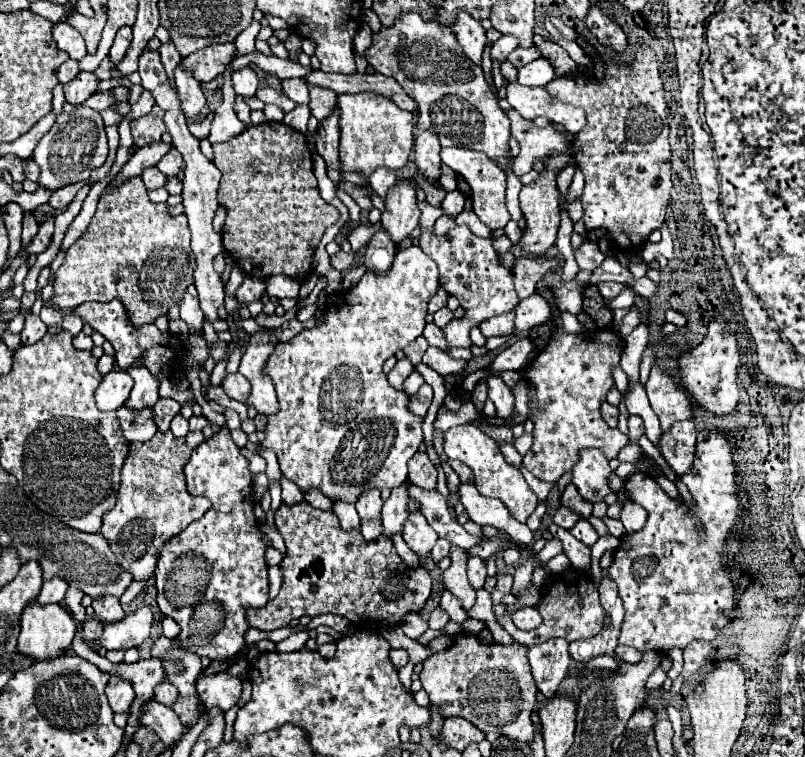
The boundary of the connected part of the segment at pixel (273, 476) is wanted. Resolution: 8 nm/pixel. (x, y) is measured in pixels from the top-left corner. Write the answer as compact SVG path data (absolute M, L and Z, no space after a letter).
M257 446L257 452L267 460L267 470L265 470L265 474L267 474L269 482L279 482L279 480L281 480L281 470L279 470L279 462L277 462L275 452L263 450L261 446Z

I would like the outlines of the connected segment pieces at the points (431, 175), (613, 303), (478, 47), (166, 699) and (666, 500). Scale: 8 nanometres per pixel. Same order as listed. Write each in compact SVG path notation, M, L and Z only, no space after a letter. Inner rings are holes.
M425 130L421 134L415 134L415 164L427 180L437 182L439 178L439 166L441 166L439 150L441 146L433 132Z
M623 290L619 296L615 296L611 300L605 300L605 306L609 310L617 310L617 308L629 308L629 306L633 306L633 302L635 302L633 292L631 290Z
M461 12L457 16L457 22L453 24L453 32L455 32L457 42L463 48L463 52L467 52L467 56L477 66L481 66L481 54L483 54L483 48L487 44L485 30L483 30L481 22L477 22L475 18L471 18L471 16Z
M167 680L155 688L155 700L163 702L165 706L173 706L177 698L179 698L179 690L175 686L171 686L171 682L167 682Z
M635 472L633 476L629 476L629 478L625 480L625 492L627 492L627 496L629 496L631 502L635 502L635 504L639 504L639 506L643 506L643 508L647 510L647 522L645 522L645 526L643 526L639 532L631 532L631 534L625 534L625 536L621 538L621 544L619 544L619 548L613 552L613 564L611 564L611 568L609 568L609 578L617 584L619 596L623 598L623 606L625 606L625 620L623 620L623 626L621 626L619 644L623 644L623 646L635 646L635 648L641 650L641 652L657 652L657 654L665 656L671 648L685 648L691 640L715 640L715 636L717 636L717 634L721 632L721 628L725 626L725 622L727 622L727 618L729 618L729 612L731 612L733 606L735 606L735 598L733 598L733 594L735 594L735 584L731 582L731 576L729 576L727 566L725 566L725 562L721 560L721 556L723 556L723 544L725 544L725 540L729 538L729 532L731 532L731 528L734 527L735 520L737 520L737 510L739 510L737 478L731 482L731 486L727 486L727 490L723 490L723 496L719 498L719 502L715 502L717 498L709 496L709 504L713 504L713 506L719 504L719 508L711 508L709 504L705 504L705 506L699 504L699 506L697 506L697 512L695 512L695 510L689 510L683 502L677 502L677 500L669 498L669 496L661 490L661 486L657 484L657 480L655 480L652 475L645 474L645 472ZM699 524L703 527L703 535L700 535L697 531Z

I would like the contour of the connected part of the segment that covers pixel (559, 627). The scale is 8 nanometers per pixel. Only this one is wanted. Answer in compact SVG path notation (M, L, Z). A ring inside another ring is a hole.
M567 568L559 574L549 574L547 576L547 580L541 588L541 602L539 602L537 610L541 612L543 622L541 622L541 626L537 626L531 632L521 632L517 629L510 615L496 618L503 624L503 628L523 646L541 644L541 642L545 642L549 638L557 638L557 636L561 636L569 642L571 640L581 640L581 638L591 638L591 636L599 634L601 628L603 628L605 610L599 604L597 588L593 586L589 576L583 578L583 572L579 572L575 568Z

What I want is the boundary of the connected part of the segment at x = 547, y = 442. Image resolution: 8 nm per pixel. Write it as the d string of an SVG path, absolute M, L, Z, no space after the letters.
M561 328L553 334L551 338L551 346L547 346L543 352L539 352L533 362L529 364L525 376L527 380L537 388L537 400L533 404L533 412L531 412L531 420L535 422L535 430L533 430L533 446L531 450L525 454L525 468L539 480L543 482L557 482L561 478L563 472L571 470L577 460L579 460L579 452L585 448L597 448L601 450L609 460L617 456L617 452L629 442L627 434L619 432L619 430L611 430L605 420L601 418L601 402L605 400L607 392L613 388L613 368L619 366L621 360L621 352L623 352L623 344L609 344L607 338L615 336L617 332L613 330L585 330L581 334L565 334Z

